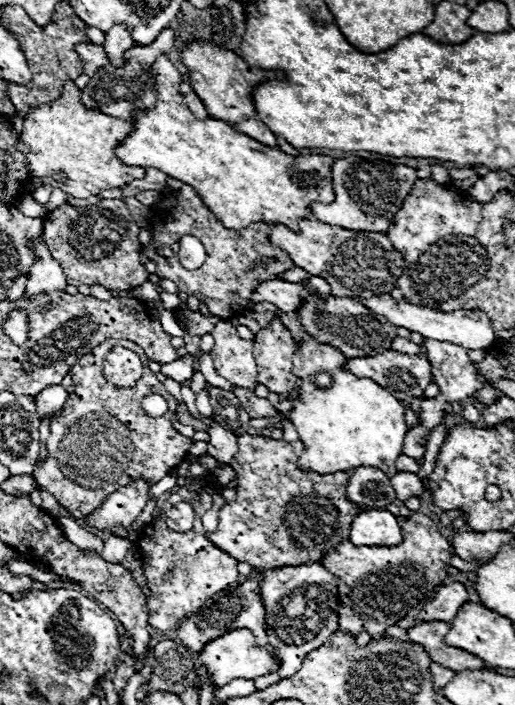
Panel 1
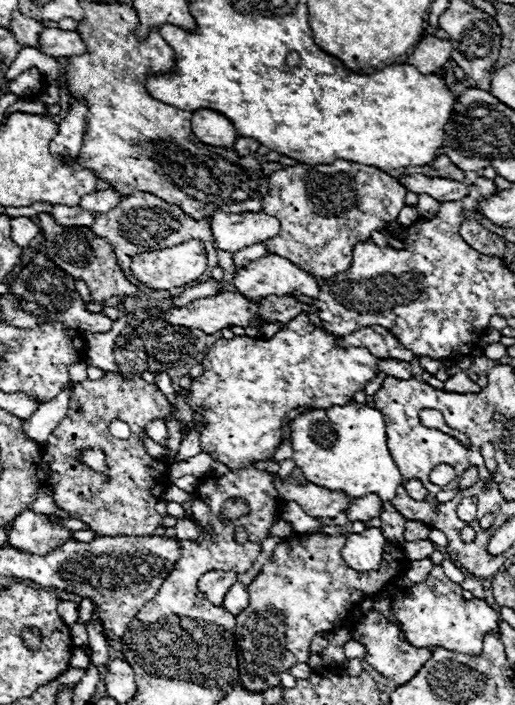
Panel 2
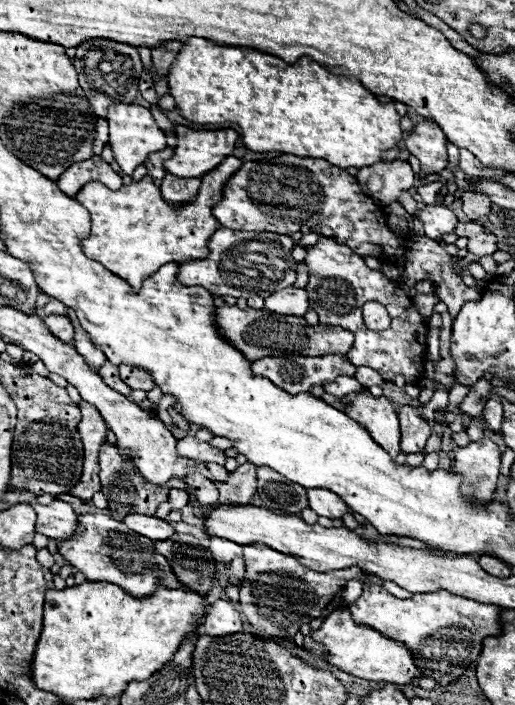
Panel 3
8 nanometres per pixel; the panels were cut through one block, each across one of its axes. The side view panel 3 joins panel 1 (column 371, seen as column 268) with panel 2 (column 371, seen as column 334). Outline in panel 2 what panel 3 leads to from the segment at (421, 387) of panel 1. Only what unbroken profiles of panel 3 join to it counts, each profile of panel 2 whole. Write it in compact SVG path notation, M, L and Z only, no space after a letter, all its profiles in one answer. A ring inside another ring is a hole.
M300 312L294 320L290 320L278 334L270 340L250 338L250 336L234 336L232 340L218 340L210 346L204 364L202 378L194 380L192 386L182 390L194 412L200 412L206 418L206 424L200 432L200 448L208 452L216 462L226 464L230 470L248 468L258 460L272 458L274 450L282 442L282 422L288 410L300 406L312 406L313 409L326 409L330 406L344 406L352 400L352 396L364 388L368 380L372 380L378 358L372 356L366 348L342 348L326 330L316 328L306 312Z

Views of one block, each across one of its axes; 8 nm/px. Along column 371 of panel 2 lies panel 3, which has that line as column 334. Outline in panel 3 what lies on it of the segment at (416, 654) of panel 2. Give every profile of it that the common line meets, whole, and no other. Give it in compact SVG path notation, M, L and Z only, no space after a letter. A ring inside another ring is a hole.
M334 610L328 618L324 618L322 626L312 632L312 638L314 642L326 646L330 664L338 666L342 672L348 672L356 678L404 686L418 676L418 666L414 664L414 656L406 648L406 644L392 638L384 638L370 626L354 624L352 614L348 610Z

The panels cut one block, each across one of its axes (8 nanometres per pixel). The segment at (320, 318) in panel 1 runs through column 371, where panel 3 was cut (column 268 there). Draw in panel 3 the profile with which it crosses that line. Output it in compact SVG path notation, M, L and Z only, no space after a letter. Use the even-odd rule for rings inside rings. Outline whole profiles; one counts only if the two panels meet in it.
M220 306L216 312L218 330L228 338L246 358L252 362L264 356L290 356L290 354L346 354L354 342L354 336L340 328L318 324L310 326L300 316L282 316L282 314L266 314L266 310L246 308L240 310L238 306Z

